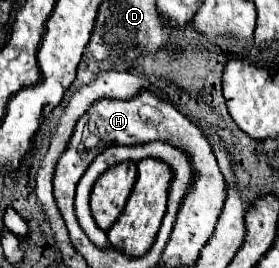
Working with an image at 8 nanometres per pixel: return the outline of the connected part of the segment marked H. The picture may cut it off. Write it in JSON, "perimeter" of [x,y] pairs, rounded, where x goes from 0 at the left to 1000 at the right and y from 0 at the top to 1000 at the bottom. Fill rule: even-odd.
{"perimeter":[[[505,336],[470,373],[405,373],[405,366],[362,366],[326,388],[326,403],[276,448],[276,470],[262,485],[262,507],[204,597],[197,657],[190,657],[190,716],[204,769],[233,813],[254,903],[305,903],[305,866],[276,828],[262,739],[269,739],[269,694],[297,642],[319,627],[333,590],[355,575],[355,552],[398,545],[398,537],[441,537],[441,545],[484,545],[484,537],[527,537],[548,522],[591,522],[620,537],[627,552],[685,575],[685,619],[699,642],[699,687],[685,701],[685,724],[742,724],[742,896],[763,873],[763,851],[785,821],[799,754],[806,754],[806,664],[778,619],[778,597],[763,582],[763,560],[742,530],[742,515],[720,500],[720,485],[685,463],[613,381],[584,373],[570,351],[541,336]]]}

